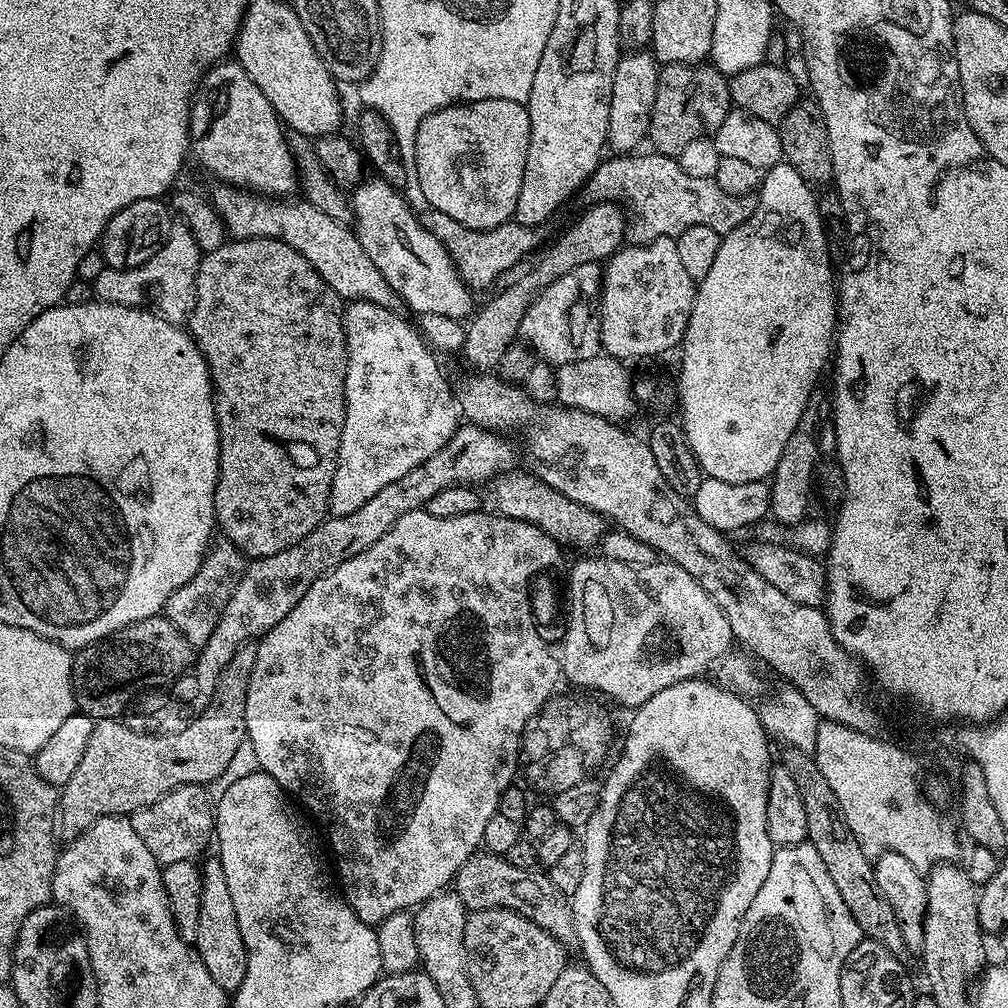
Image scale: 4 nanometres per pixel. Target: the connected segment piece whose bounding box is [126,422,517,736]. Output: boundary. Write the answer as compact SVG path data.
M461 423L448 439L448 444L438 450L438 454L430 454L422 466L410 470L410 474L402 474L398 482L382 486L382 490L378 490L378 494L374 494L366 506L358 506L354 514L329 515L294 546L278 550L278 554L253 559L245 567L234 594L230 596L230 602L222 610L218 626L214 626L214 634L210 634L203 648L195 653L192 667L163 690L145 695L144 704L137 703L136 713L134 708L127 717L128 725L139 732L152 732L156 736L186 730L190 722L204 715L210 698L214 698L220 676L236 651L278 626L278 622L282 622L282 618L286 618L286 614L298 606L302 594L310 590L315 580L334 570L334 566L346 558L354 558L354 554L362 554L362 550L374 546L374 542L378 542L378 538L382 538L382 534L386 534L386 530L390 530L390 526L394 526L402 514L423 508L430 498L434 498L434 494L438 494L438 490L459 484L480 486L483 480L484 483L491 482L503 472L513 471L517 467L516 452L504 440L507 439L501 433L490 428Z

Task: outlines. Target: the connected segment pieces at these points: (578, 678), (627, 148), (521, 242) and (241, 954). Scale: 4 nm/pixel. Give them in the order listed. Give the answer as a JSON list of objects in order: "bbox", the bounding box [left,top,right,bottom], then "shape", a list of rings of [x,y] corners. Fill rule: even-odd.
[{"bbox":[558,554,734,710],"shape":[[[596,554],[585,555],[588,556],[585,560],[578,561],[568,576],[568,592],[572,595],[572,613],[568,616],[568,629],[564,632],[564,649],[559,649],[558,652],[565,681],[569,680],[570,683],[577,684],[580,688],[589,688],[592,692],[601,692],[602,695],[609,696],[610,699],[617,700],[620,704],[625,704],[628,710],[635,710],[642,707],[650,698],[654,698],[654,694],[658,694],[658,690],[666,690],[666,686],[674,686],[683,680],[695,680],[701,674],[707,673],[704,671],[708,667],[711,669],[731,649],[728,647],[733,647],[734,637],[730,630],[730,622],[726,622],[726,618],[720,607],[714,602],[714,598],[710,598],[710,594],[706,594],[706,590],[702,590],[700,583],[694,578],[690,578],[690,574],[686,574],[686,570],[682,570],[682,566],[667,562],[627,564],[610,560],[603,554],[592,555]]]},{"bbox":[607,50,660,154],"shape":[[[641,50],[621,55],[614,70],[614,82],[612,83],[612,97],[610,98],[610,122],[608,123],[607,147],[616,154],[632,154],[641,143],[645,143],[648,127],[650,126],[650,114],[654,110],[654,94],[658,90],[658,74],[660,68],[658,61],[651,51]]]},{"bbox":[419,208,540,290],"shape":[[[428,208],[419,213],[422,226],[446,246],[458,274],[464,283],[473,290],[488,288],[495,280],[499,281],[505,272],[523,265],[523,260],[540,244],[540,236],[531,224],[509,222],[502,226],[494,226],[490,230],[474,230],[462,226],[462,222],[454,222],[450,214],[442,214],[442,210]]]},{"bbox":[193,856,246,994],"shape":[[[212,856],[201,863],[202,899],[198,914],[198,927],[193,947],[202,958],[203,965],[210,978],[225,992],[232,994],[242,984],[245,977],[246,950],[238,928],[238,918],[234,914],[234,902],[231,901],[230,888],[226,883],[226,874],[219,857]]]}]

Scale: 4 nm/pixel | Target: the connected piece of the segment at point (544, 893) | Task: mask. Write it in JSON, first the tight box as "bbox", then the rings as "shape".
{"bbox":[454,850,577,946],"shape":[[[480,850],[458,870],[454,891],[465,909],[474,912],[487,908],[514,910],[522,914],[522,918],[534,922],[534,926],[542,926],[542,930],[546,930],[546,934],[554,937],[559,944],[571,946],[577,943],[572,901],[562,894],[562,890],[558,890],[558,886],[554,886],[554,882],[543,871],[519,868],[503,856]]]}

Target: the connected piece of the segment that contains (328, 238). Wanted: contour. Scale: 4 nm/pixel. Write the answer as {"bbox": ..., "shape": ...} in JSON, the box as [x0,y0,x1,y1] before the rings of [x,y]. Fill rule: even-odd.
{"bbox":[218,190,401,310],"shape":[[[247,190],[224,191],[228,192],[222,193],[218,199],[218,211],[229,237],[238,240],[274,238],[286,242],[286,246],[298,250],[298,254],[302,254],[302,258],[318,270],[320,277],[338,293],[341,300],[365,300],[393,310],[401,307],[400,296],[392,289],[390,282],[382,278],[382,270],[378,270],[370,254],[362,250],[362,242],[358,242],[355,231],[348,224],[322,214],[322,210],[310,206],[303,198],[297,199],[297,204],[288,204],[292,202]]]}

